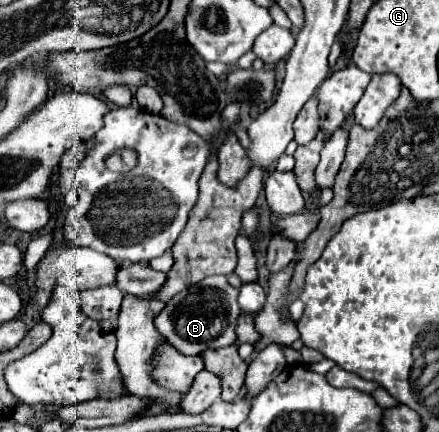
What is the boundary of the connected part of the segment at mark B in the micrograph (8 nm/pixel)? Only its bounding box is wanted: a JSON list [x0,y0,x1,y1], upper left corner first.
[154,277,240,355]

